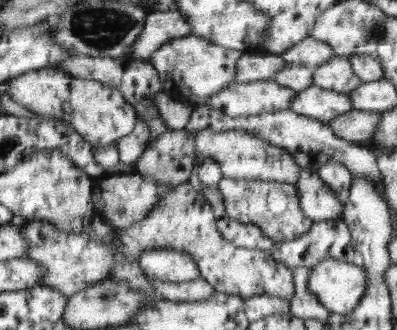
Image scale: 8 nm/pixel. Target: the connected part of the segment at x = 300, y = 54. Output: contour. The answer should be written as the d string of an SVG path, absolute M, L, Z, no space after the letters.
M306 36L305 40L299 41L295 46L287 49L280 55L289 64L299 64L316 70L320 65L325 64L331 56L335 56L329 45L316 41L312 37Z

